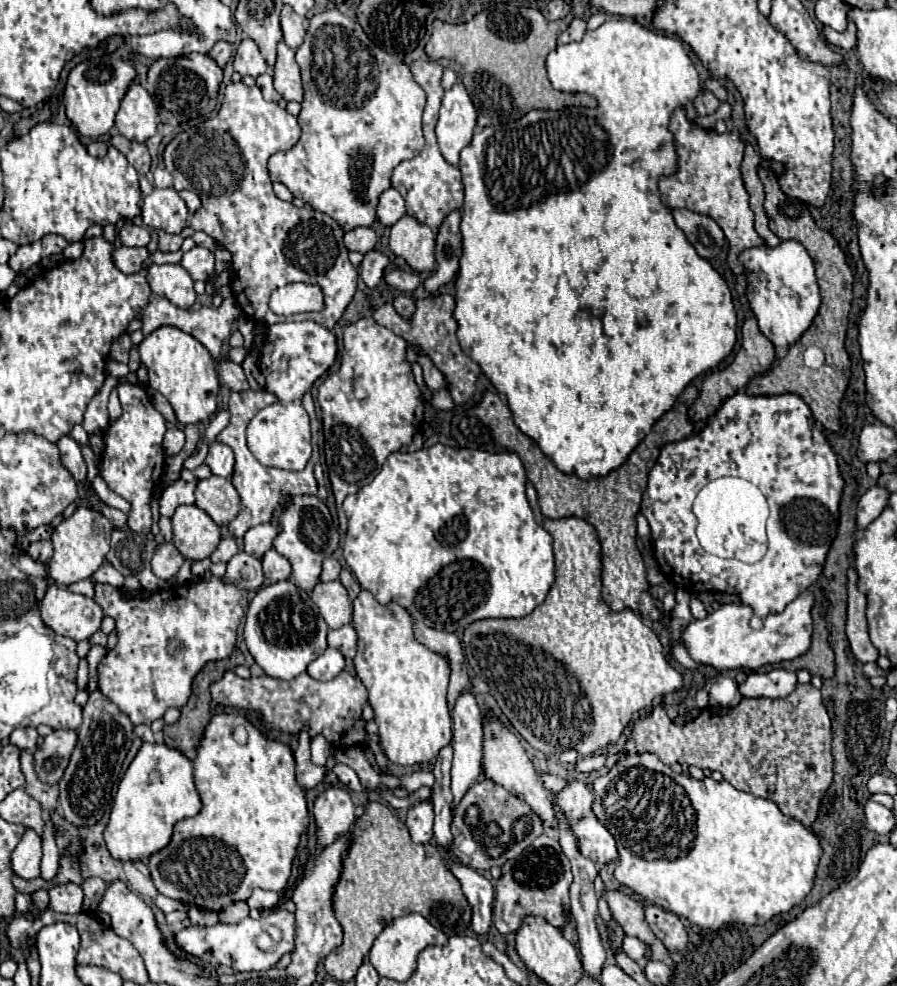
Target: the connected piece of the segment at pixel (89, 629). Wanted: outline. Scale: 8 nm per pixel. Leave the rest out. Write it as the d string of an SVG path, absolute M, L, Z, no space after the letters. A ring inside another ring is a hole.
M56 584L48 586L40 604L42 620L56 634L68 636L76 642L90 638L100 628L104 618L102 608L88 596L74 594Z

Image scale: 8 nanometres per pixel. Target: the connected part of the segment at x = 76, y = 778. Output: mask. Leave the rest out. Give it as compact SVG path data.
M92 692L82 712L84 722L78 730L78 744L60 782L64 818L76 828L94 826L104 816L106 808L110 806L112 784L114 780L118 780L122 762L134 738L134 724L130 722L130 718L126 718L126 714L122 714L104 694Z

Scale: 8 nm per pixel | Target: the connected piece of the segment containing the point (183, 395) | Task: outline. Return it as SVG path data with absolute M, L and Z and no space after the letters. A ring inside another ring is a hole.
M160 326L138 344L140 360L148 370L150 388L158 390L172 404L178 416L178 428L208 420L216 412L220 380L210 352L190 334L176 326Z

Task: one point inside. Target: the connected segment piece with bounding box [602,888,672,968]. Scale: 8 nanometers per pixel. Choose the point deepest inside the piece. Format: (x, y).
(630, 915)

